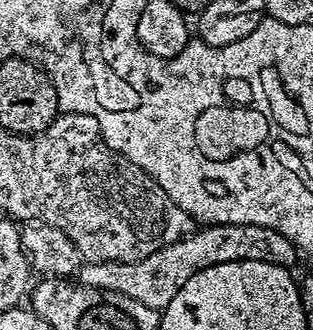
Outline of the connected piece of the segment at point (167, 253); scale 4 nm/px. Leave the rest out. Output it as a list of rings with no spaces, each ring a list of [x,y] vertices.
[[[203,225],[186,237],[190,242],[187,242],[184,237],[180,238],[175,243],[152,252],[150,256],[139,262],[83,265],[76,275],[77,281],[91,291],[110,290],[114,295],[121,296],[139,307],[147,306],[150,310],[161,312],[172,300],[172,296],[176,296],[176,292],[180,292],[180,288],[184,288],[184,284],[188,284],[188,280],[192,280],[192,276],[196,276],[196,272],[201,271],[198,266],[204,269],[212,268],[210,262],[214,265],[228,264],[226,258],[218,258],[218,254],[214,254],[214,226]]]

